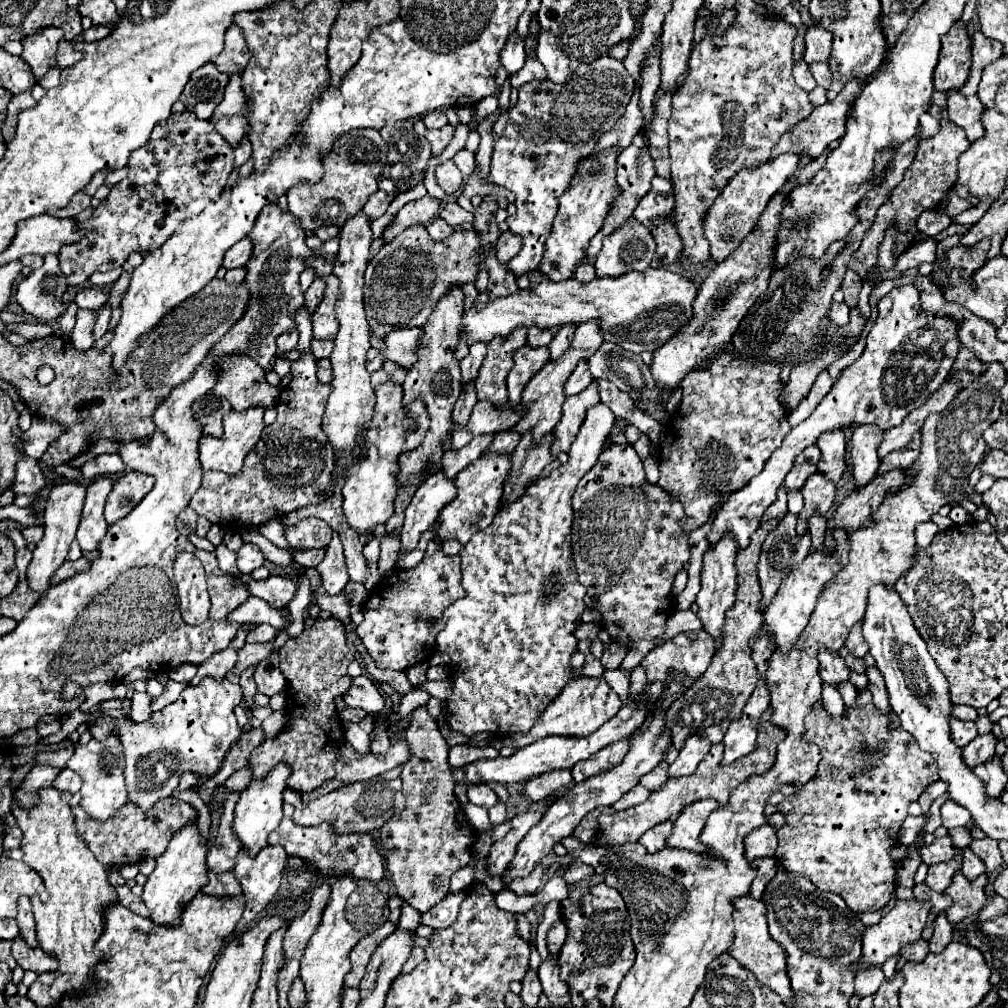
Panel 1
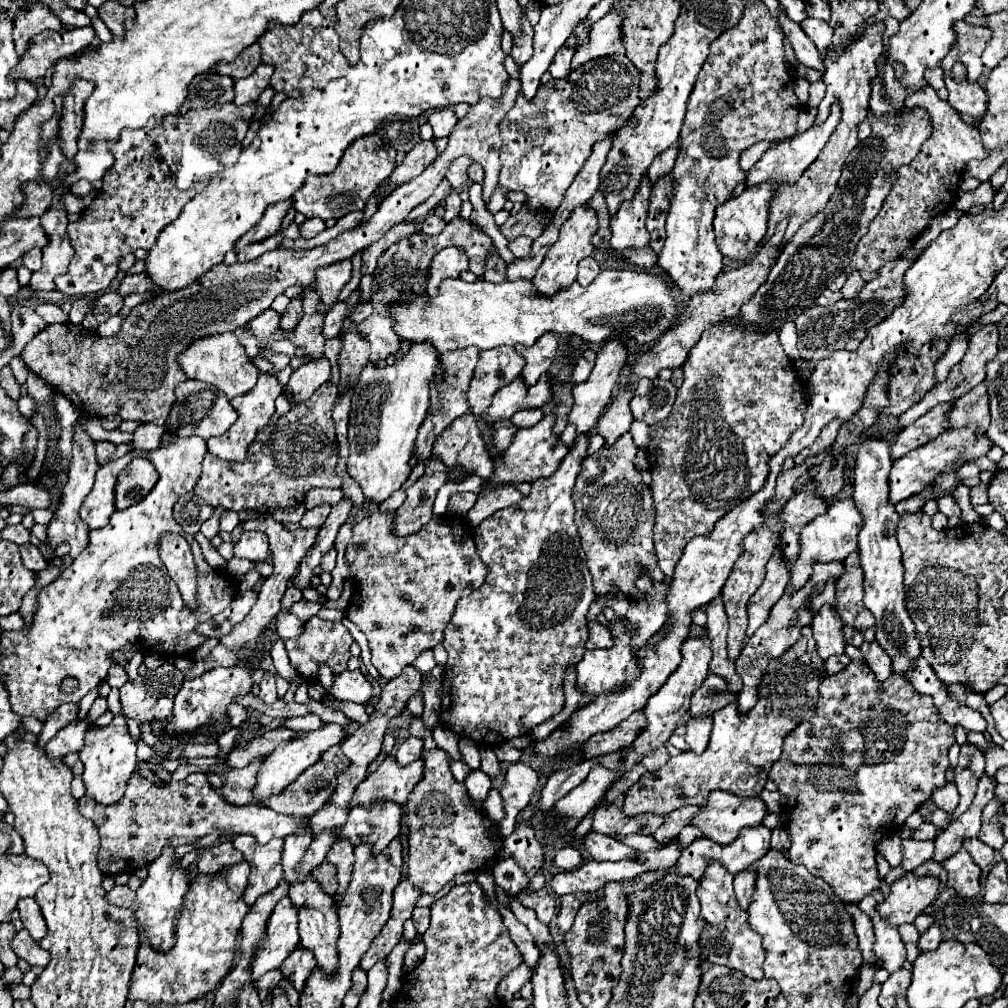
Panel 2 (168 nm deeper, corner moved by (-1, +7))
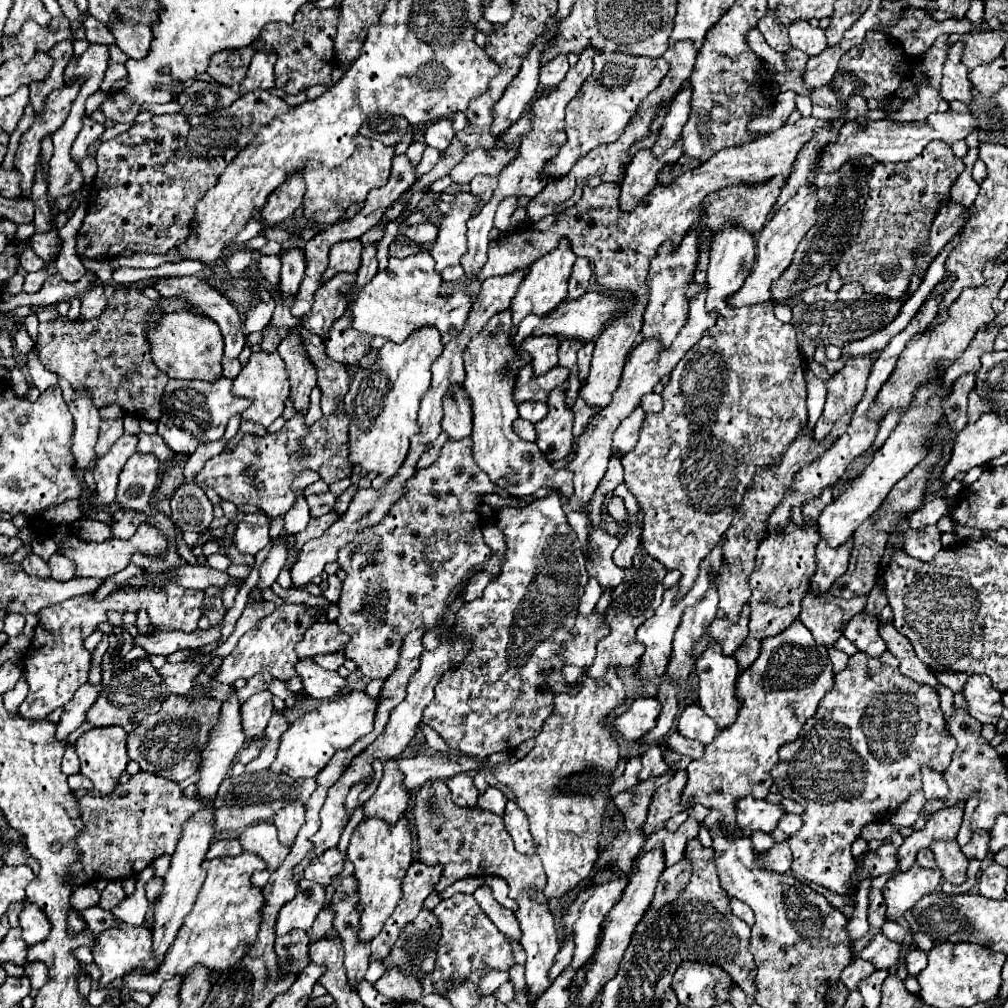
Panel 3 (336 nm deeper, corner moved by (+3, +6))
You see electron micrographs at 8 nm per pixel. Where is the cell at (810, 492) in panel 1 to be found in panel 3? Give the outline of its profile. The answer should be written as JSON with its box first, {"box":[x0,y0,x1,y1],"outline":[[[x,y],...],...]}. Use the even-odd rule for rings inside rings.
{"box":[733,522,821,668],"outline":[[[791,522],[787,526],[787,534],[767,534],[767,538],[759,544],[755,570],[751,574],[751,620],[749,620],[749,636],[743,646],[733,654],[739,662],[739,668],[749,668],[761,650],[761,640],[767,636],[777,636],[783,632],[793,620],[799,618],[801,600],[805,598],[809,584],[815,576],[815,548],[821,540],[817,526],[797,526]]]}

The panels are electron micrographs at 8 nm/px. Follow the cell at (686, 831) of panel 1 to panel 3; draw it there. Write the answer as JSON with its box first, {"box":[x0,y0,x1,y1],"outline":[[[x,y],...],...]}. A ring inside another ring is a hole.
{"box":[727,796,785,838],"outline":[[[751,796],[737,800],[737,828],[727,832],[727,838],[749,838],[751,832],[773,832],[785,810],[779,804],[769,804],[767,800],[755,800]]]}

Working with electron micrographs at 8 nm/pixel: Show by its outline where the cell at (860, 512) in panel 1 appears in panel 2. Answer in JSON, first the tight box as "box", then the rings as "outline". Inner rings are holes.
{"box":[889,423,993,503],"outline":[[[975,423],[967,425],[967,427],[959,427],[959,429],[949,429],[943,435],[939,435],[935,441],[929,441],[927,445],[923,445],[923,449],[915,449],[911,453],[907,453],[905,457],[897,459],[893,463],[891,475],[889,475],[889,497],[891,503],[899,503],[907,497],[913,497],[917,493],[923,493],[925,489],[935,485],[935,479],[947,471],[951,465],[965,465],[971,461],[977,461],[979,457],[987,455],[987,451],[993,447],[993,441],[987,437],[987,433],[979,433],[979,427]]]}

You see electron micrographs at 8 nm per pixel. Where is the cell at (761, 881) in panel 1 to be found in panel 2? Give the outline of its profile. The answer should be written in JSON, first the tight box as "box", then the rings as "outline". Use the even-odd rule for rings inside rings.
{"box":[735,871,755,909],"outline":[[[741,871],[735,875],[735,897],[741,909],[747,909],[749,905],[749,899],[753,895],[753,881],[755,881],[753,871]]]}

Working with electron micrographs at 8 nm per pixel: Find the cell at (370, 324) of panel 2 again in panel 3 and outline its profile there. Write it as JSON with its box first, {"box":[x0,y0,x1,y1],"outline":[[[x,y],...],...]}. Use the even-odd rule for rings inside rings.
{"box":[323,314,373,366],"outline":[[[343,314],[339,320],[333,322],[331,330],[323,336],[327,356],[335,362],[357,366],[363,356],[367,356],[371,348],[373,336],[359,334],[359,330],[351,330],[351,316]]]}

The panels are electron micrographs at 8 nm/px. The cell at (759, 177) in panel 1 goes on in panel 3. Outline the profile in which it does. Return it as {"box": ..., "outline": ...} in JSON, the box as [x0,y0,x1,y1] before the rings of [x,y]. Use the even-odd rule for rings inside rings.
{"box":[621,222,807,598],"outline":[[[729,222],[719,232],[713,234],[713,238],[711,238],[711,260],[709,260],[709,270],[707,270],[707,286],[709,286],[707,310],[717,310],[719,318],[717,318],[715,326],[703,334],[699,344],[695,344],[687,352],[687,356],[683,360],[679,360],[679,364],[671,372],[669,384],[663,388],[663,394],[661,394],[663,396],[663,410],[659,414],[647,414],[647,418],[643,420],[643,426],[641,426],[641,432],[639,432],[639,442],[637,442],[635,450],[629,452],[621,460],[621,464],[625,468],[625,484],[627,484],[627,488],[637,498],[639,506],[645,512],[641,542],[643,542],[647,554],[651,558],[655,558],[657,562],[661,562],[665,566],[665,570],[679,570],[681,572],[679,592],[677,592],[679,598],[683,594],[687,594],[687,590],[691,590],[691,584],[699,576],[699,564],[709,556],[709,552],[717,546],[717,542],[723,538],[723,534],[731,526],[733,516],[741,506],[741,498],[753,486],[755,474],[761,472],[763,468],[773,466],[775,462],[779,462],[779,454],[783,454],[783,450],[787,450],[787,446],[791,446],[791,438],[795,438],[795,434],[799,434],[799,430],[803,430],[803,424],[807,424],[807,406],[805,406],[807,388],[805,388],[805,378],[803,378],[805,360],[803,360],[803,356],[801,356],[801,352],[797,348],[795,328],[791,324],[783,324],[783,322],[779,322],[775,318],[771,302],[763,302],[761,306],[749,306],[749,308],[729,308],[727,306],[727,298],[741,288],[745,278],[753,270],[753,264],[755,264],[755,236],[749,230],[743,230],[743,226]]]}

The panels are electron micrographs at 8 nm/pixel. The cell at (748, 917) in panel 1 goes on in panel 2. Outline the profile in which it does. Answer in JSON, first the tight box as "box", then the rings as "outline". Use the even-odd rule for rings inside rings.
{"box":[697,861,763,979],"outline":[[[709,861],[707,871],[697,887],[697,897],[701,901],[701,917],[705,919],[705,929],[699,935],[699,955],[709,963],[725,965],[729,969],[741,971],[749,979],[763,979],[763,947],[761,935],[749,927],[747,913],[739,909],[733,895],[733,873],[729,873],[719,861]]]}

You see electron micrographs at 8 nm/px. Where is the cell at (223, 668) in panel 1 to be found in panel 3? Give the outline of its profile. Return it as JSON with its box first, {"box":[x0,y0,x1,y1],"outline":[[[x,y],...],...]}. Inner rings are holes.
{"box":[295,512,339,552],"outline":[[[329,512],[329,514],[325,514],[325,516],[321,516],[321,518],[311,518],[309,520],[309,524],[307,524],[307,528],[303,530],[303,532],[299,532],[297,534],[297,538],[295,538],[295,550],[299,552],[301,548],[303,548],[303,544],[307,544],[309,540],[313,540],[313,538],[319,538],[335,520],[337,520],[339,516],[335,514],[335,512]]]}

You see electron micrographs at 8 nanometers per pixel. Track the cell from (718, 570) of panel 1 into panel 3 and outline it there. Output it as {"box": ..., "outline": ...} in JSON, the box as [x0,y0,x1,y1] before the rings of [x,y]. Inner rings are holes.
{"box":[695,642,739,730],"outline":[[[709,642],[707,650],[697,658],[695,666],[699,676],[699,704],[717,722],[719,730],[723,730],[735,720],[739,710],[739,700],[735,698],[735,678],[739,674],[739,666],[733,656],[725,656],[719,650],[717,642]]]}

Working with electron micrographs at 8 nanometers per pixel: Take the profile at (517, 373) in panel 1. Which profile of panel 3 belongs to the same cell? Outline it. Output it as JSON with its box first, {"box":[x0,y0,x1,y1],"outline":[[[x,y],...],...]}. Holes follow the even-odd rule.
{"box":[519,336,557,376],"outline":[[[535,336],[519,344],[519,350],[531,354],[531,366],[535,370],[535,376],[541,376],[557,366],[557,348],[557,336]]]}

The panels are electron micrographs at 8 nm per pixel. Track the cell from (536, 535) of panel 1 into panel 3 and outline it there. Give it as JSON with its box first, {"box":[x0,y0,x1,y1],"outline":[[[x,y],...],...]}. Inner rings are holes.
{"box":[423,490,587,758],"outline":[[[551,490],[549,496],[545,498],[535,498],[531,504],[527,504],[525,508],[501,508],[495,516],[495,526],[505,534],[505,542],[507,542],[507,552],[505,552],[505,558],[503,558],[503,566],[501,566],[501,572],[497,578],[493,578],[483,596],[469,602],[469,604],[463,604],[455,616],[455,626],[453,626],[453,634],[465,642],[471,644],[471,650],[469,654],[457,664],[457,666],[451,666],[451,670],[443,672],[439,684],[435,686],[435,698],[433,702],[423,710],[423,724],[429,724],[433,730],[437,730],[441,734],[441,738],[453,748],[453,750],[459,750],[463,752],[465,756],[473,756],[473,758],[487,758],[495,752],[503,752],[503,750],[515,750],[517,744],[521,744],[523,740],[527,738],[535,738],[543,726],[543,722],[547,720],[547,716],[551,716],[553,712],[553,700],[555,700],[555,692],[563,692],[567,682],[565,682],[565,676],[563,676],[563,660],[559,656],[559,652],[563,650],[563,646],[571,640],[573,632],[573,624],[575,624],[575,618],[579,614],[577,606],[581,602],[581,596],[583,596],[583,588],[587,586],[587,566],[585,566],[585,554],[581,550],[581,544],[577,540],[577,534],[575,530],[569,526],[567,522],[567,516],[561,508],[561,498],[559,498],[559,490]]]}

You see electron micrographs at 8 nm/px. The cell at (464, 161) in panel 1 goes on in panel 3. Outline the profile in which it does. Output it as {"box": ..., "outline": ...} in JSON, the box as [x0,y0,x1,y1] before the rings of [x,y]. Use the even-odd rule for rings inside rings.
{"box":[469,174,497,204],"outline":[[[479,174],[479,178],[473,178],[473,180],[469,182],[469,188],[471,188],[471,192],[475,194],[475,198],[477,198],[481,204],[483,204],[483,202],[489,202],[493,190],[497,188],[497,178],[487,178],[487,176]]]}

